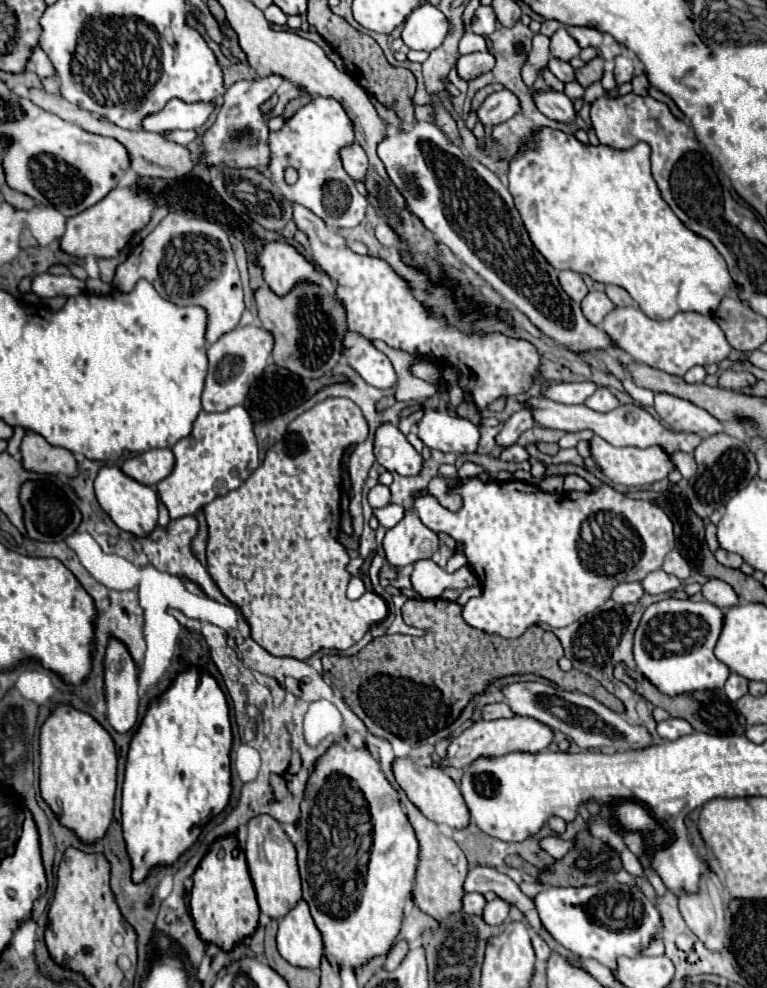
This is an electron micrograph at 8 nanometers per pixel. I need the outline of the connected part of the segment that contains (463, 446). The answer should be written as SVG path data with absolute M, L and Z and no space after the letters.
M427 409L419 421L419 439L429 449L443 453L475 453L479 445L479 429L467 419Z

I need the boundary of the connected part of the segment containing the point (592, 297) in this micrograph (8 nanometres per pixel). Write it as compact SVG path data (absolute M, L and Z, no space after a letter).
M589 291L589 295L581 301L581 309L583 315L587 317L589 323L593 325L601 325L603 317L613 309L615 305L609 301L609 297L605 297L605 293L601 291Z

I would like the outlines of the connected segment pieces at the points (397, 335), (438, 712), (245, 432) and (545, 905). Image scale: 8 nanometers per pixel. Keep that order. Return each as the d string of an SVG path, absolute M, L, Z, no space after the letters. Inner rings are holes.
M293 203L293 221L299 231L309 237L311 257L317 267L337 281L337 297L347 309L351 331L361 333L367 339L381 339L389 347L411 355L433 357L439 365L457 367L461 373L459 385L481 409L499 397L527 391L531 377L539 367L539 353L531 343L503 335L467 337L465 333L447 327L443 321L433 319L425 307L413 299L407 283L383 259L353 253L339 233L327 229L327 225L303 205Z
M407 599L403 605L403 611L413 614L402 614L404 622L419 629L425 629L423 637L407 637L407 635L385 635L385 637L377 637L373 639L365 649L361 649L355 657L341 657L341 655L327 655L323 657L323 669L329 675L329 679L333 681L333 685L341 691L347 707L365 721L365 725L369 727L369 731L377 737L383 739L391 739L391 737L399 737L407 743L417 743L423 739L423 725L425 725L425 737L429 737L431 733L427 731L427 725L435 725L435 729L445 729L447 725L451 725L467 707L467 703L479 695L485 693L485 689L495 683L501 677L507 675L525 675L525 673L535 673L539 677L545 677L549 681L553 681L559 689L563 691L581 691L585 695L595 697L597 701L601 701L603 705L607 705L611 711L615 713L625 713L625 705L613 697L599 681L595 681L593 677L581 673L581 671L561 671L557 661L561 659L561 643L559 639L551 633L545 631L545 635L521 635L519 639L503 639L503 637L495 637L495 635L479 635L479 629L473 629L471 625L465 623L465 619L461 617L463 607L453 603L453 601L445 601L443 599ZM375 675L389 675L389 677L405 677L411 679L415 683L427 685L427 687L375 687Z
M243 405L231 407L223 413L201 411L191 435L181 439L173 447L173 453L175 467L171 475L155 485L171 519L195 515L215 497L237 489L259 467L259 447L253 431L253 419Z
M597 883L597 885L585 885L585 887L549 887L541 891L535 897L535 907L541 917L543 927L571 953L579 955L581 959L595 959L601 965L609 967L611 971L617 971L617 959L619 957L639 957L653 939L661 939L661 913L653 905L651 899L645 897L645 919L637 923L629 931L609 931L603 925L597 925L591 919L589 913L589 901L593 897L601 897L605 889L611 889L607 883Z

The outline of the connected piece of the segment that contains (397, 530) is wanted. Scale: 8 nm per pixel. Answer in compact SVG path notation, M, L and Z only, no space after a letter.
M413 507L405 509L399 525L387 531L383 539L389 565L405 567L419 559L429 559L439 549L437 533L425 527Z

